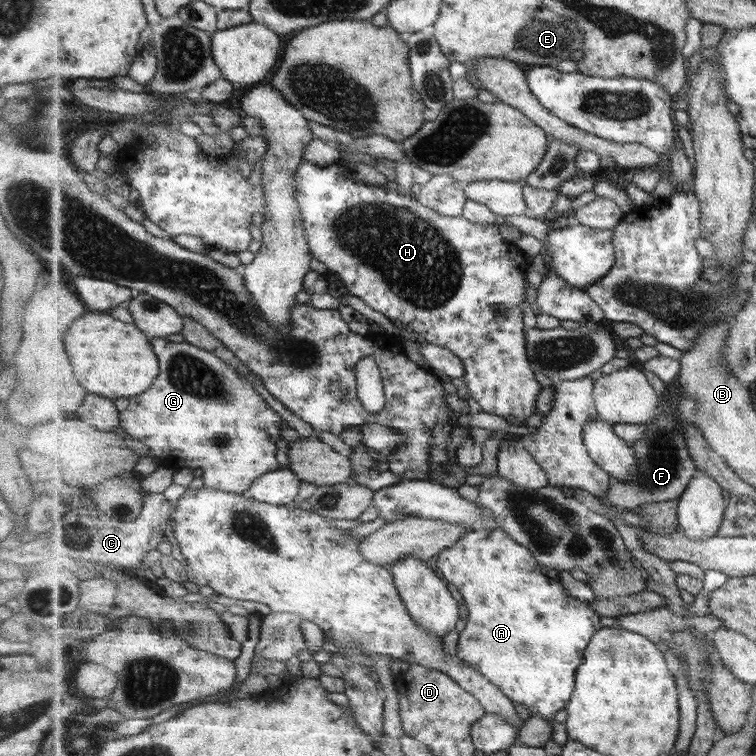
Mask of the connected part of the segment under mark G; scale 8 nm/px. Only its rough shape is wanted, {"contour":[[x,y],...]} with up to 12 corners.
{"contour":[[151,338],[120,412],[163,467],[242,494],[287,425],[212,351]]}

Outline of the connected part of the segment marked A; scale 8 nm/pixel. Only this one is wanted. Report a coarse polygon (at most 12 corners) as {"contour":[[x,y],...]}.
{"contour":[[503,529],[432,561],[462,595],[458,658],[566,710],[601,615]]}

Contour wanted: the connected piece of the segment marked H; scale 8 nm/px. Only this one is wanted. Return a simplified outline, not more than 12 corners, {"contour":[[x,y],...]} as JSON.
{"contour":[[303,160],[313,256],[452,350],[486,413],[535,413],[529,258]]}

